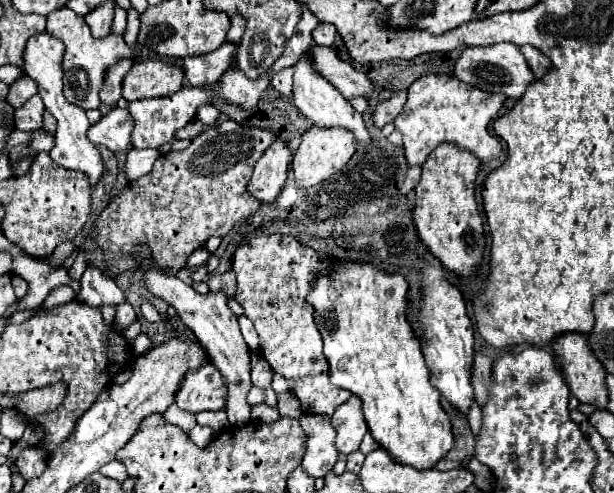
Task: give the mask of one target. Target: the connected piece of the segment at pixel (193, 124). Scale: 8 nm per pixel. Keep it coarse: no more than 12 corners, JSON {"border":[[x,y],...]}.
{"border":[[195,118],[182,129],[175,138],[192,140],[202,133],[203,123]]}

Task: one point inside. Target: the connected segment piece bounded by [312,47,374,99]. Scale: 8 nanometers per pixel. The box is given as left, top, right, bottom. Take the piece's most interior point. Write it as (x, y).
(351, 82)

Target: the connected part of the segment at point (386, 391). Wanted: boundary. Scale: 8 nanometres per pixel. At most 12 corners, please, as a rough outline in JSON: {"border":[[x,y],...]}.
{"border":[[332,261],[308,303],[330,381],[432,469],[454,445],[408,281]]}

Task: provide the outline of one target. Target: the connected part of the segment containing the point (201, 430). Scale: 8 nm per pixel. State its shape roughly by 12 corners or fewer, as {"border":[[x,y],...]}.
{"border":[[192,427],[188,439],[198,447],[208,447],[214,439],[210,427]]}

